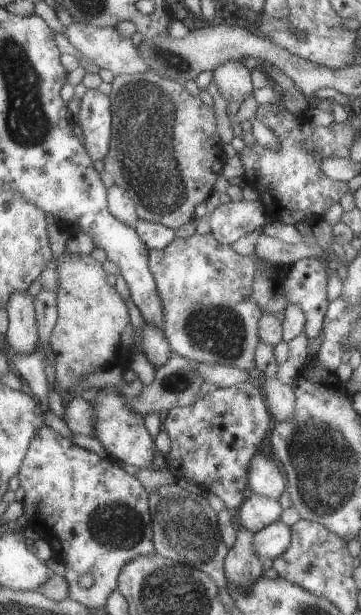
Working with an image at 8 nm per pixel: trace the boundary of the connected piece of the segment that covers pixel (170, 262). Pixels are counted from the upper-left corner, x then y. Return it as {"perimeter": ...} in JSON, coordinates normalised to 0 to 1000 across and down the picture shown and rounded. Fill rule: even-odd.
{"perimeter":[[[579,376],[568,382],[535,379],[512,387],[479,387],[479,392],[452,402],[452,405],[410,403],[410,434],[421,439],[421,447],[429,450],[443,489],[452,494],[457,532],[452,532],[449,540],[468,559],[474,576],[499,577],[524,587],[543,587],[546,590],[562,590],[562,593],[640,595],[681,605],[706,597],[701,590],[704,567],[720,554],[712,537],[715,519],[723,509],[717,499],[712,499],[712,493],[695,486],[695,460],[701,460],[701,447],[706,447],[709,423],[695,421],[695,416],[657,413],[637,398],[612,398]]]}

